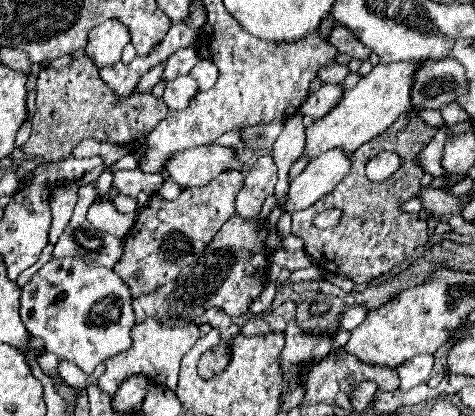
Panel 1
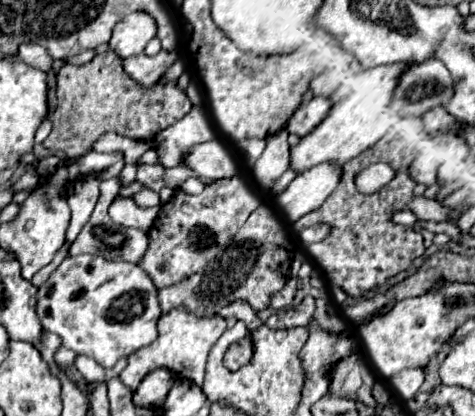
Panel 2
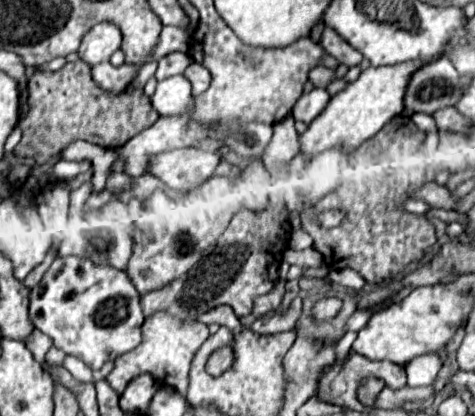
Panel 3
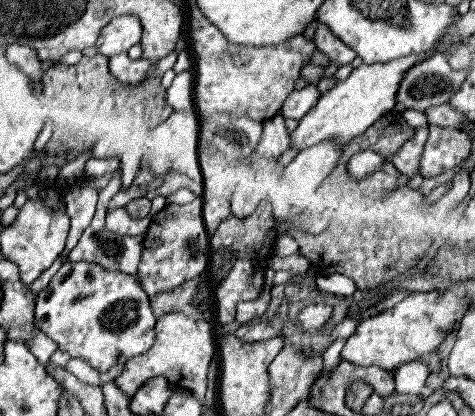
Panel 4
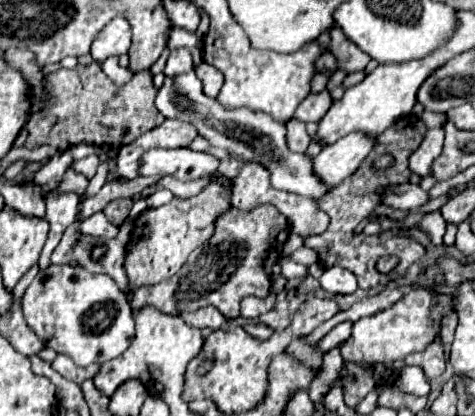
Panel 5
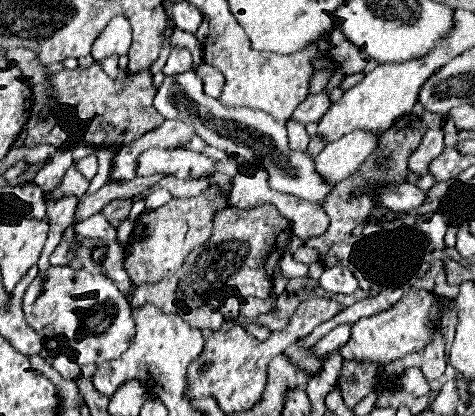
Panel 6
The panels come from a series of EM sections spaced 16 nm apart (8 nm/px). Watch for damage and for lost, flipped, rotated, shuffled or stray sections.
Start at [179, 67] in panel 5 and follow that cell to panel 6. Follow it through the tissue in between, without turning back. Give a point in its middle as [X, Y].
[181, 59]

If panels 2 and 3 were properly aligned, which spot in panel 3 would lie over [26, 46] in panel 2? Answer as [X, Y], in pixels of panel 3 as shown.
[0, 52]

